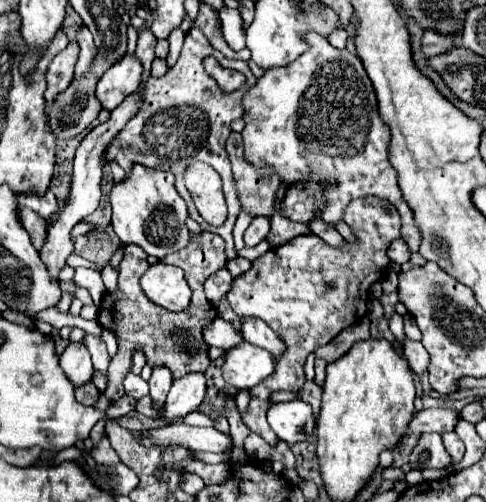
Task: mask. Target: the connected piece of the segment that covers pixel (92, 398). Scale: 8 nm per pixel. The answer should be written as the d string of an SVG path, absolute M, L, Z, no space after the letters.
M92 381L88 385L84 385L84 387L76 387L76 399L82 405L96 405L98 397L100 397L100 391L94 387Z

